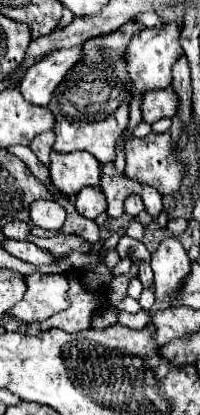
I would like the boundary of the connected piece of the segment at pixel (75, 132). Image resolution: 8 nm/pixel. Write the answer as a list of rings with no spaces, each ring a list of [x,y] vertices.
[[[128,22],[120,30],[96,36],[84,44],[84,54],[54,90],[48,108],[56,114],[56,152],[86,150],[96,156],[98,162],[114,162],[114,142],[128,126],[128,104],[132,100],[132,78],[126,70],[126,60],[120,58],[128,50],[132,36],[136,36],[144,26],[140,22]]]

